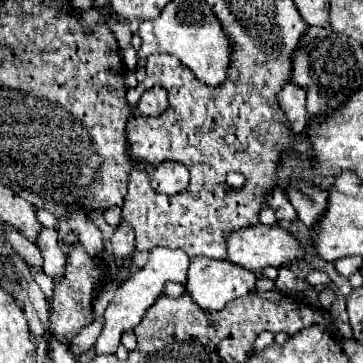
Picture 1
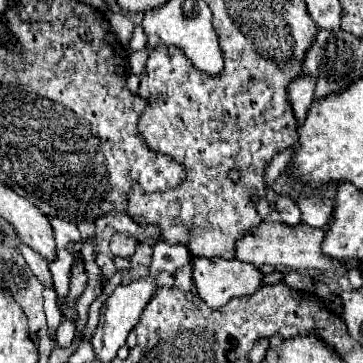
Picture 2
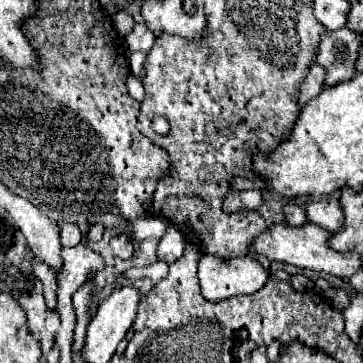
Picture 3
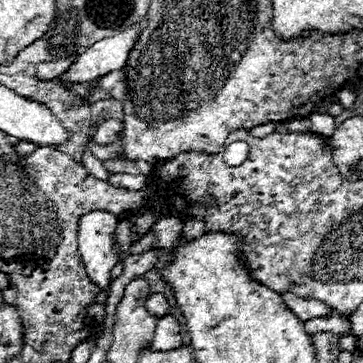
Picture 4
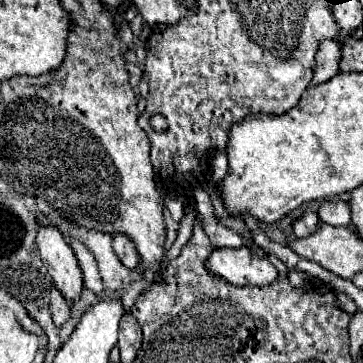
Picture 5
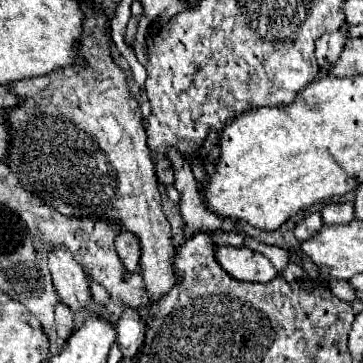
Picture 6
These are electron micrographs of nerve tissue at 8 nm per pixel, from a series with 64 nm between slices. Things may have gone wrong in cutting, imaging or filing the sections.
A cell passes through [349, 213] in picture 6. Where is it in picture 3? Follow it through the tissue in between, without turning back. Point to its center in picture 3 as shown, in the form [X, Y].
[328, 214]

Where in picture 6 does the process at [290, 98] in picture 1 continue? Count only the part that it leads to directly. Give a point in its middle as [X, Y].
[329, 47]

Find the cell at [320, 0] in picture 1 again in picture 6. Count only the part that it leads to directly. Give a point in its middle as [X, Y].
[357, 11]

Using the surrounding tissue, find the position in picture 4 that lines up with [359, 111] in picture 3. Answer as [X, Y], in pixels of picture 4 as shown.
[272, 350]

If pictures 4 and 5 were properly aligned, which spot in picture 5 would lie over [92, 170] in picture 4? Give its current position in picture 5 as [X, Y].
[160, 269]

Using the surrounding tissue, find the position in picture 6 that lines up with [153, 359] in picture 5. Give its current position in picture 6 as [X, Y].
[153, 359]

